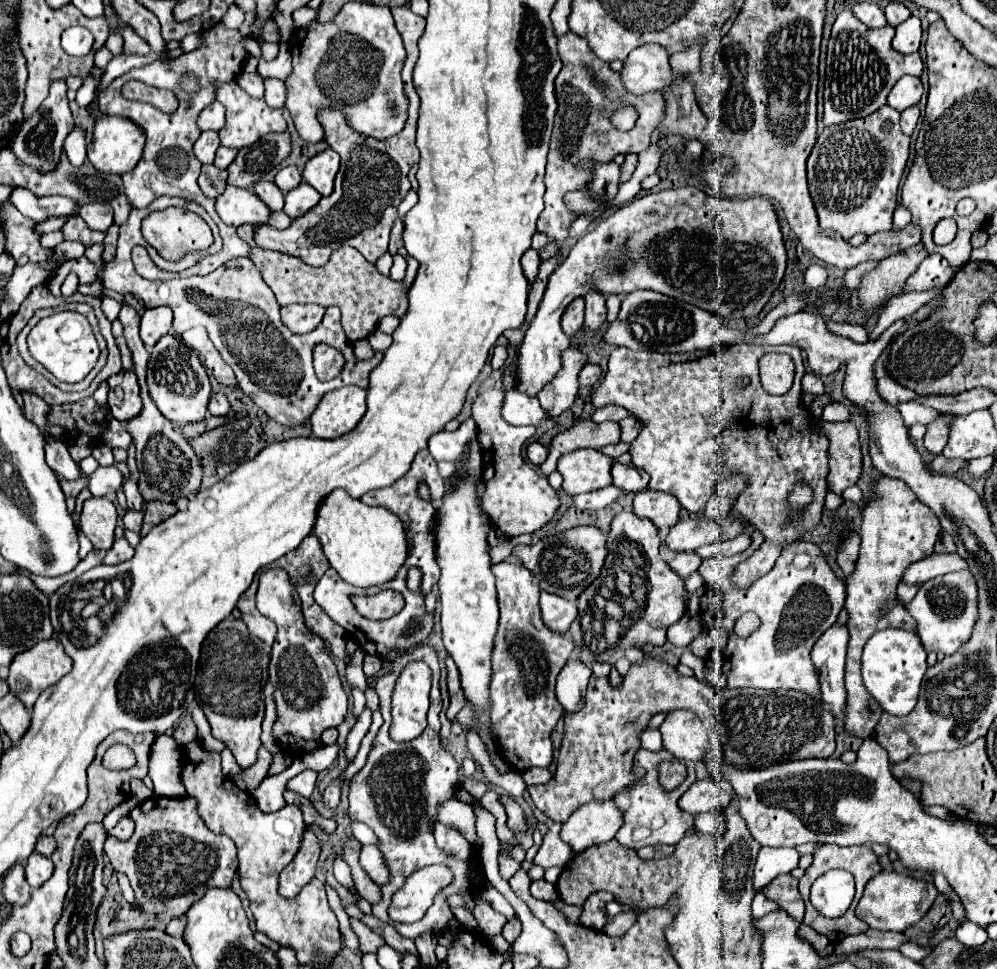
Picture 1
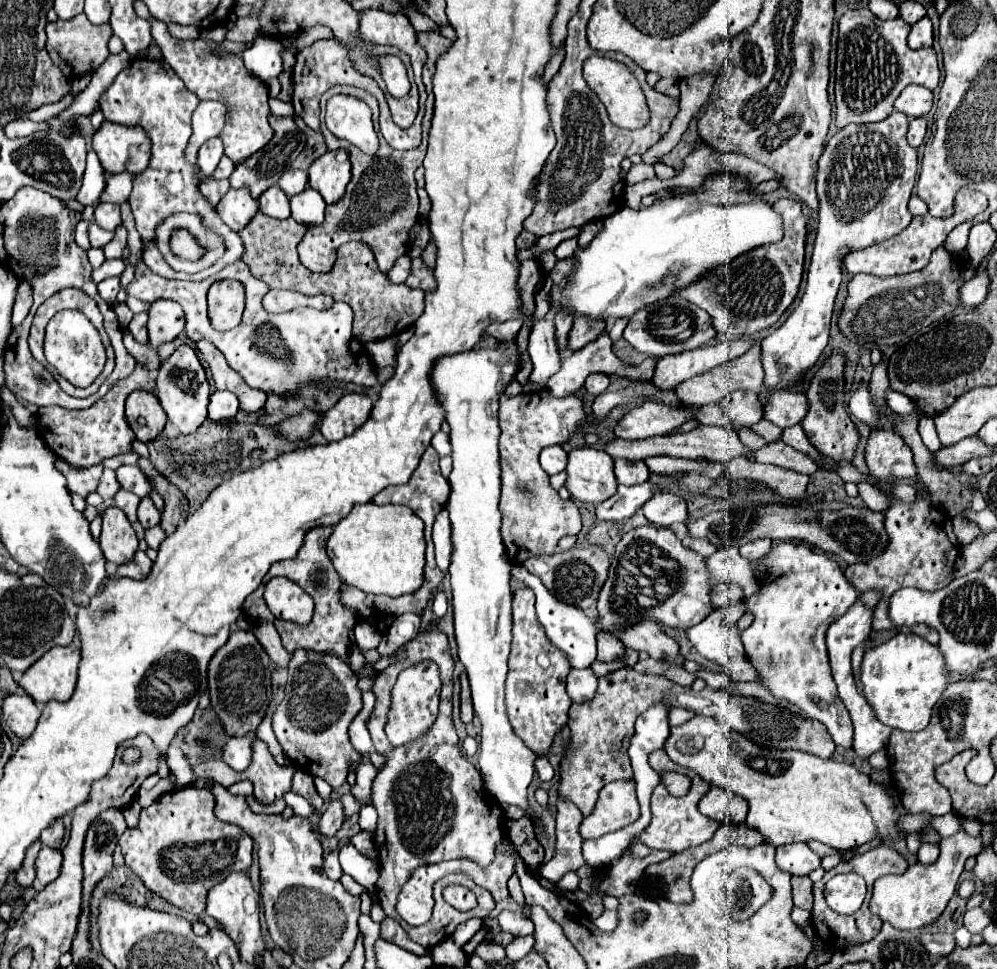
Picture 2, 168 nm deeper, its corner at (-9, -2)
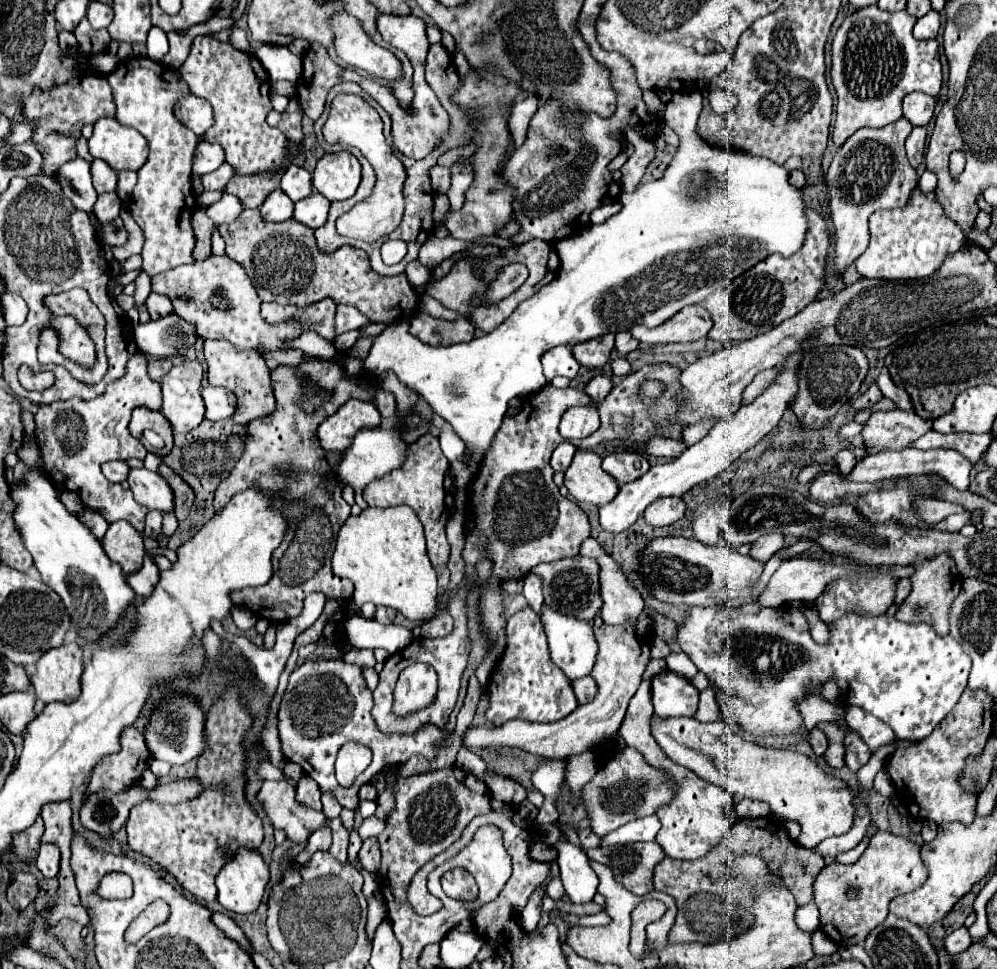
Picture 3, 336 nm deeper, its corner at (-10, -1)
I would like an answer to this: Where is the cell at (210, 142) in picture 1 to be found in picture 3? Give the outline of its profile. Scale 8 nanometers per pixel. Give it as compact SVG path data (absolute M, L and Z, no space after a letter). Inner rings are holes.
M200 141L196 151L194 151L194 159L192 159L192 173L202 177L210 171L216 171L222 163L224 163L222 147L218 143Z

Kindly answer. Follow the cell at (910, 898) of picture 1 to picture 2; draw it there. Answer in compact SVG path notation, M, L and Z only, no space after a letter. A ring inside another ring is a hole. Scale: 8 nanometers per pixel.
M959 832L955 836L941 840L941 856L935 864L925 866L921 862L915 862L907 868L905 874L889 874L881 876L873 886L873 896L869 902L869 908L873 914L877 914L883 922L889 922L891 926L899 930L919 930L931 922L935 922L947 902L951 900L959 874L963 872L963 864L969 856L975 856L981 852L981 838L973 838L965 832Z

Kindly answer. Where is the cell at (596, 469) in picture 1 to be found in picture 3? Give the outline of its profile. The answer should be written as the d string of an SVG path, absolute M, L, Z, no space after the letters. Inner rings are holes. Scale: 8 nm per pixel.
M576 451L576 457L572 459L570 467L566 469L566 477L564 477L564 485L568 487L568 493L578 501L578 503L592 503L592 505L606 505L614 499L614 495L618 493L618 483L614 481L614 477L610 477L602 467L600 467L602 459L594 453L594 451Z

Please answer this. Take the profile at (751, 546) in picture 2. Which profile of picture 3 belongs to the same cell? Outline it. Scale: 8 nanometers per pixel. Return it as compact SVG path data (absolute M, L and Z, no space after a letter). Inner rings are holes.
M770 533L760 537L758 541L752 543L750 555L762 563L766 563L776 551L780 551L784 547L784 535L782 533Z

